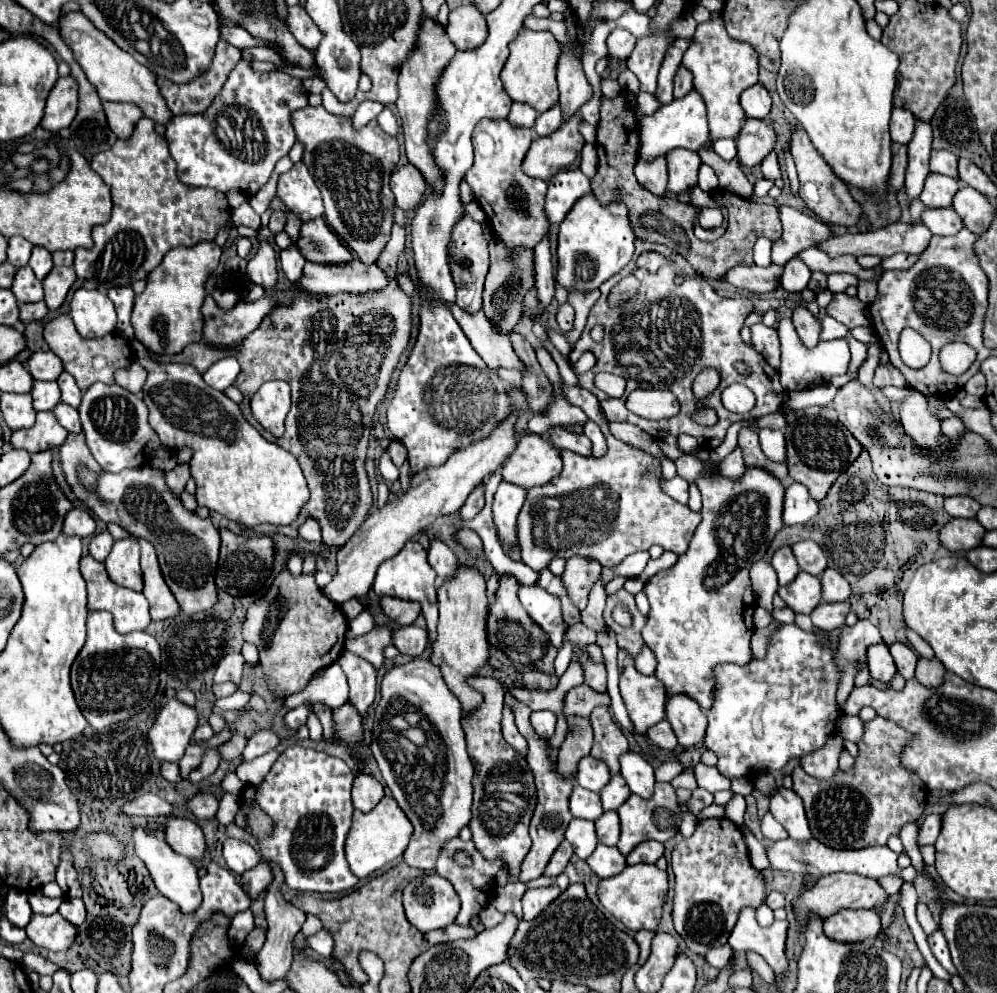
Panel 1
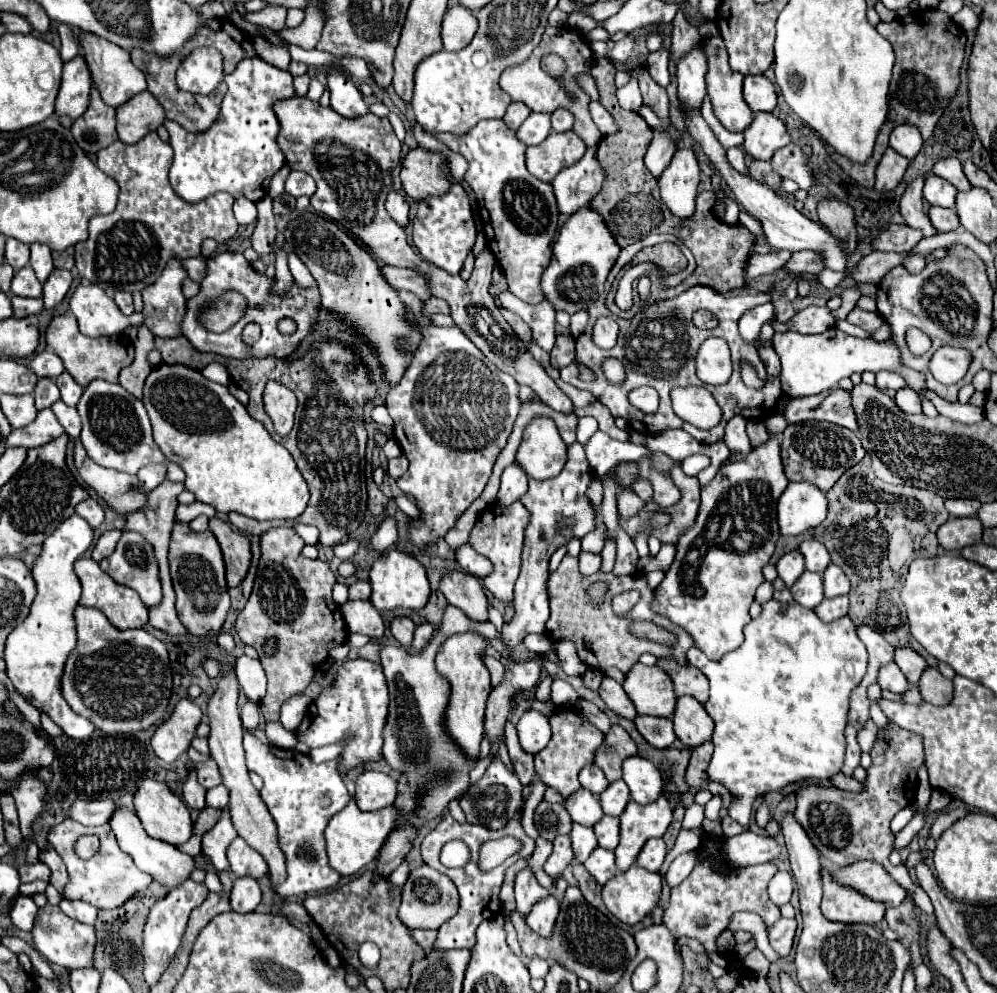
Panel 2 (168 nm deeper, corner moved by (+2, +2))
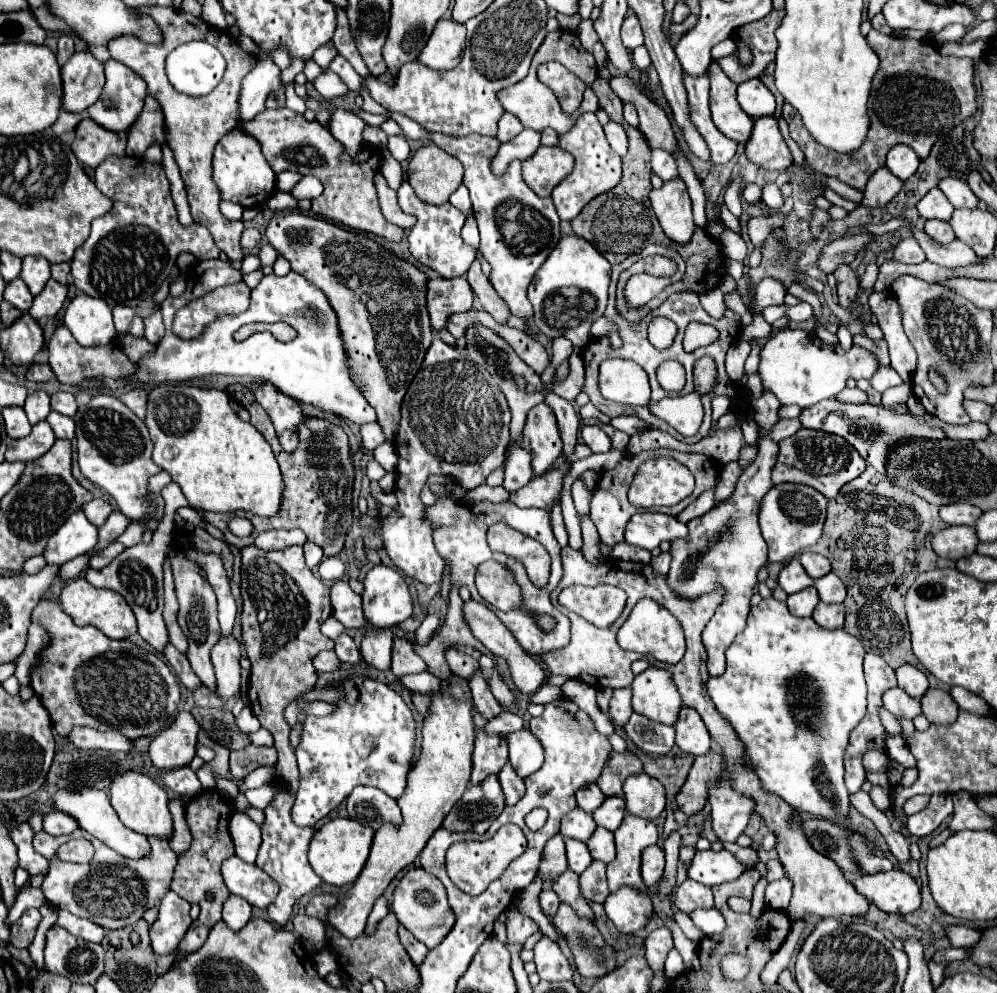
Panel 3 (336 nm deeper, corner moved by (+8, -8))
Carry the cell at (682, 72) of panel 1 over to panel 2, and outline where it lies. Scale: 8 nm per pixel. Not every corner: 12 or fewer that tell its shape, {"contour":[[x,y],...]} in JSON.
{"contour":[[679,12],[673,18],[669,72],[701,40],[699,28]]}

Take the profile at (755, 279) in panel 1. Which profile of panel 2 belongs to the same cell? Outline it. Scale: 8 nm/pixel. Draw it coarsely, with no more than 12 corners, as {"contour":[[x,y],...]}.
{"contour":[[807,250],[795,252],[781,268],[785,274],[821,270],[821,258]]}

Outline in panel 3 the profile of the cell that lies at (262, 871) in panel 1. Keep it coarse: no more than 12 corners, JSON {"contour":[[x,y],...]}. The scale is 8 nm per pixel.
{"contour":[[241,896],[223,904],[223,922],[241,930],[251,918],[251,904]]}

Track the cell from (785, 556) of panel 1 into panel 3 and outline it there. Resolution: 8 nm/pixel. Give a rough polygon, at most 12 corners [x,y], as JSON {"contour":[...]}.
{"contour":[[793,558],[777,582],[787,594],[813,586],[813,578]]}

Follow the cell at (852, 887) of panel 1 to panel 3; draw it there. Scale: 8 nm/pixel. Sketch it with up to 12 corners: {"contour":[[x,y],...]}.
{"contour":[[903,870],[859,876],[853,886],[889,914],[921,906],[915,878]]}

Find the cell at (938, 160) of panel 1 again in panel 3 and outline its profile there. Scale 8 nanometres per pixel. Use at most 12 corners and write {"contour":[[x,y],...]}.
{"contour":[[949,176],[939,188],[955,208],[977,208],[967,182]]}

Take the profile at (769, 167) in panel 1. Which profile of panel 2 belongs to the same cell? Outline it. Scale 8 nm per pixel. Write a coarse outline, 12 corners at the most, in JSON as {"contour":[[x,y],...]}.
{"contour":[[795,144],[775,150],[773,172],[803,190],[813,186],[805,154]]}

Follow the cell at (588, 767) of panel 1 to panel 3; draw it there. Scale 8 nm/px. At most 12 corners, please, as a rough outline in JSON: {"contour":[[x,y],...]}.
{"contour":[[597,784],[577,792],[577,806],[593,812],[605,800]]}

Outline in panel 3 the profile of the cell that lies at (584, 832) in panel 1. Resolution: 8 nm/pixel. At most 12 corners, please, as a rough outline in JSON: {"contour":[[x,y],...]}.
{"contour":[[565,840],[567,860],[573,872],[593,862],[583,842]]}

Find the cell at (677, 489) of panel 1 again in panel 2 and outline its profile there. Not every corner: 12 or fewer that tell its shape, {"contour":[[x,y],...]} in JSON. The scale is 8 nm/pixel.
{"contour":[[597,430],[585,444],[595,474],[621,460],[649,460],[643,444],[617,442]]}

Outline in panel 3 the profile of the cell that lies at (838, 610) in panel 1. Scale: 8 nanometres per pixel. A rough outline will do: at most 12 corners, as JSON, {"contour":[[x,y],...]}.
{"contour":[[819,602],[813,618],[823,628],[843,628],[845,606]]}

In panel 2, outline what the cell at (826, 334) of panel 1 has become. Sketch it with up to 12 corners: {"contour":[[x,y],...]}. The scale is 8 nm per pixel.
{"contour":[[845,288],[839,310],[831,310],[837,322],[855,308],[861,298],[855,288]]}

